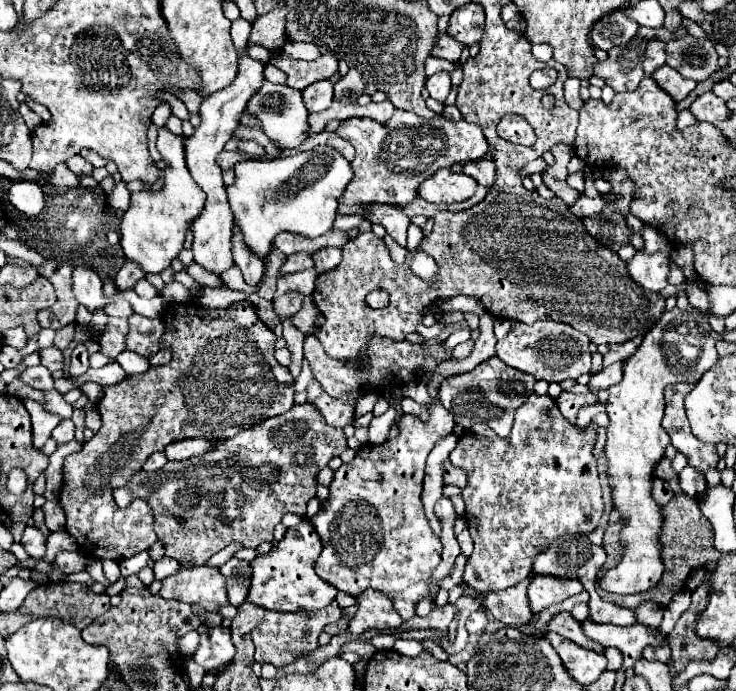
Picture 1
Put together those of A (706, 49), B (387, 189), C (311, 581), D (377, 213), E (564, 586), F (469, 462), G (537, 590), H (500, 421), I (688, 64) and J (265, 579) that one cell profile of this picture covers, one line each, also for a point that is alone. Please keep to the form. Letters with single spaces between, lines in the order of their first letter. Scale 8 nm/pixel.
A I
B
C J
D
E G
F
H

